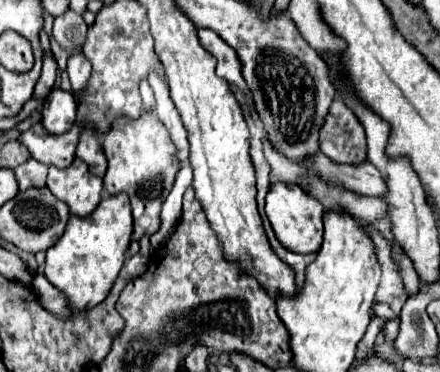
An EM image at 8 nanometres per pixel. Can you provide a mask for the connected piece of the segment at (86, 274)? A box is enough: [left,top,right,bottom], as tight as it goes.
[44,194,132,310]

